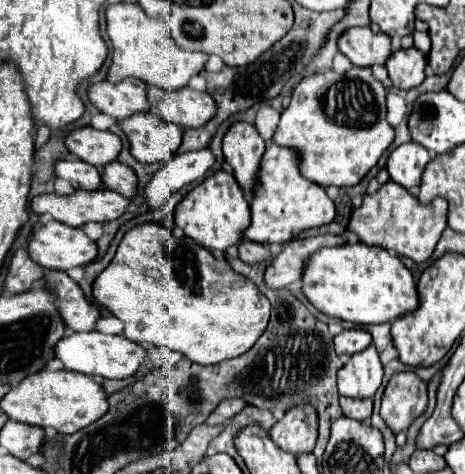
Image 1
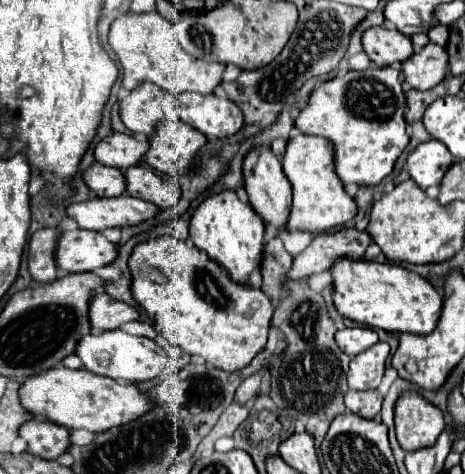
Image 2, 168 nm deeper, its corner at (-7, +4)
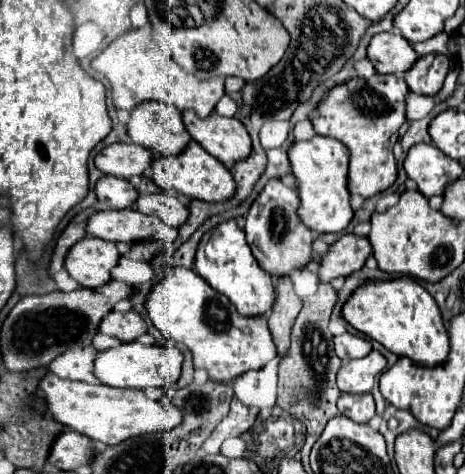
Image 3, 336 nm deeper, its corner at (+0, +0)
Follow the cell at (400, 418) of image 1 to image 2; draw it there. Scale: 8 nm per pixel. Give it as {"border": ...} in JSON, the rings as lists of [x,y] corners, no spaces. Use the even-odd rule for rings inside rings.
{"border":[[[408,390],[408,392],[402,392],[396,400],[394,426],[396,426],[396,436],[398,436],[400,446],[406,452],[412,452],[416,448],[426,448],[428,444],[436,442],[440,428],[444,428],[444,412],[440,408],[436,408],[432,402],[428,402],[422,394]]]}

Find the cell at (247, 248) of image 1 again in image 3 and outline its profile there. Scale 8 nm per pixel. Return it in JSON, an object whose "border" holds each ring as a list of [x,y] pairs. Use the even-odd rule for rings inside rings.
{"border":[[[275,278],[275,288],[277,288],[277,304],[269,314],[269,330],[273,334],[273,342],[277,344],[281,358],[289,350],[291,326],[301,310],[301,300],[297,298],[289,278]]]}

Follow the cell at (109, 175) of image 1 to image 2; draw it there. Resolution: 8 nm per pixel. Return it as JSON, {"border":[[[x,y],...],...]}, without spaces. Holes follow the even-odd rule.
{"border":[[[142,164],[126,168],[124,176],[126,176],[126,192],[128,194],[142,198],[142,200],[150,200],[158,208],[172,208],[172,206],[176,206],[176,202],[180,198],[178,188],[164,182],[162,178],[158,178],[154,174],[154,170],[150,170]]]}

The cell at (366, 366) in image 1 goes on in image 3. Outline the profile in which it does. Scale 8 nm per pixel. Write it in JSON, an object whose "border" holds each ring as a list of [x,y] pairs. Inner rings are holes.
{"border":[[[371,352],[365,358],[345,362],[337,372],[337,386],[347,394],[363,394],[371,392],[375,384],[375,376],[381,374],[387,366],[387,360],[379,352]]]}

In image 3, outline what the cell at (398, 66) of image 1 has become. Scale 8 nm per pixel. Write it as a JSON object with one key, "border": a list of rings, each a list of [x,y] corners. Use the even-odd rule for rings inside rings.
{"border":[[[427,54],[421,56],[409,72],[405,72],[405,82],[409,84],[409,90],[415,94],[435,96],[443,88],[447,72],[449,72],[447,56]]]}

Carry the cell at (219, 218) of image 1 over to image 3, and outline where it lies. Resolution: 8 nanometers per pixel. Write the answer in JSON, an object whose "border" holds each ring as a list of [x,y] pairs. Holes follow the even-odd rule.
{"border":[[[235,220],[219,224],[201,238],[195,256],[195,270],[213,290],[227,296],[241,316],[267,316],[275,304],[277,294],[271,276],[261,272],[261,266],[253,260],[251,248],[245,242],[245,232],[235,224]]]}

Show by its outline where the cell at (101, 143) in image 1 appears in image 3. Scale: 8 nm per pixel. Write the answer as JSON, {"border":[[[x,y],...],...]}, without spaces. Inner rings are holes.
{"border":[[[111,144],[95,156],[95,166],[115,178],[143,176],[153,162],[153,152],[135,144]]]}

